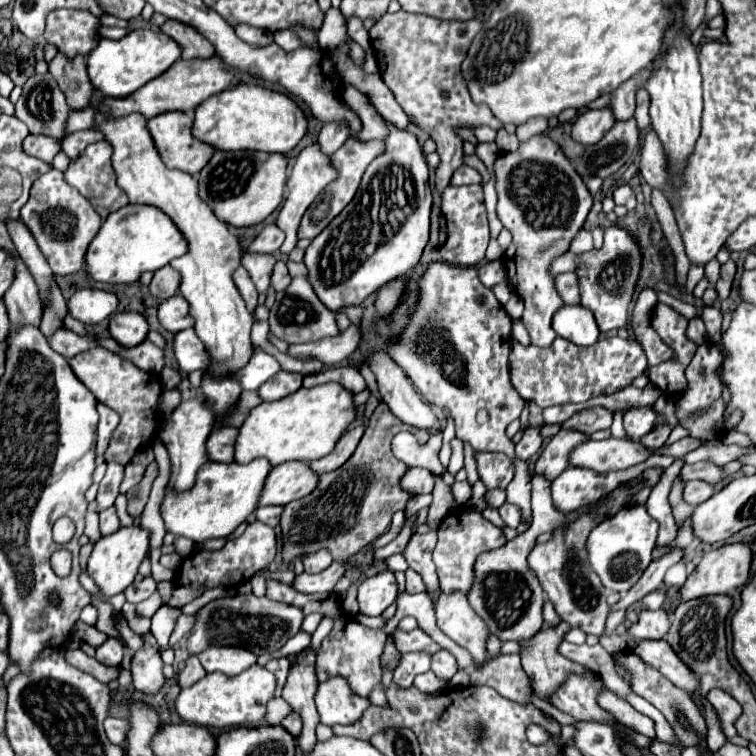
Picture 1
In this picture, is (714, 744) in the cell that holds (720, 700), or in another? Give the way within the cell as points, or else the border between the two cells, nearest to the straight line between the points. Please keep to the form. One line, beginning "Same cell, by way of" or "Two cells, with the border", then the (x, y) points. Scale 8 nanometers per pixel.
Two cells, with the border (705, 700), (708, 700), (715, 709), (721, 723), (721, 730), (728, 743)

